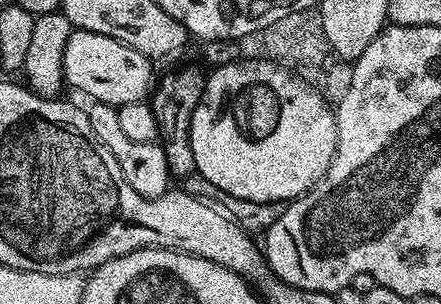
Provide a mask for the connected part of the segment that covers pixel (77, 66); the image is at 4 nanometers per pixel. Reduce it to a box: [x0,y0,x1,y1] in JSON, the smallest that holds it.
[63,31,153,106]

